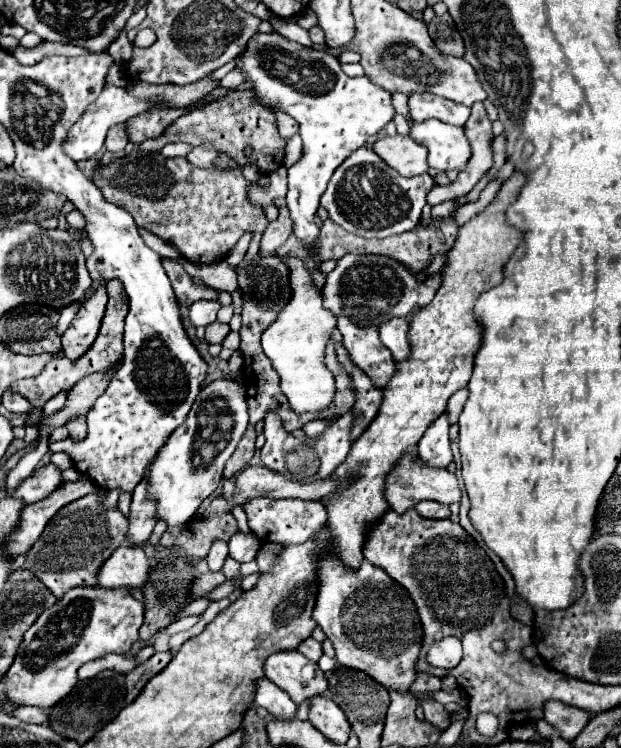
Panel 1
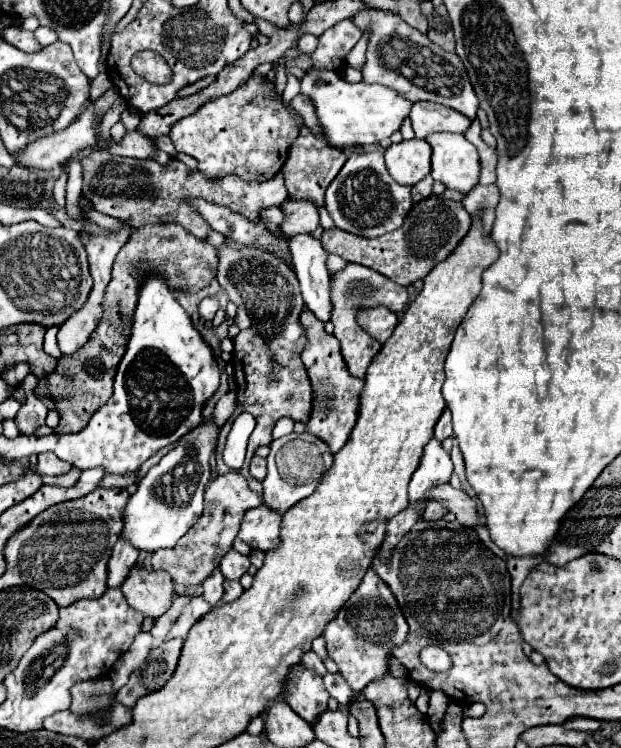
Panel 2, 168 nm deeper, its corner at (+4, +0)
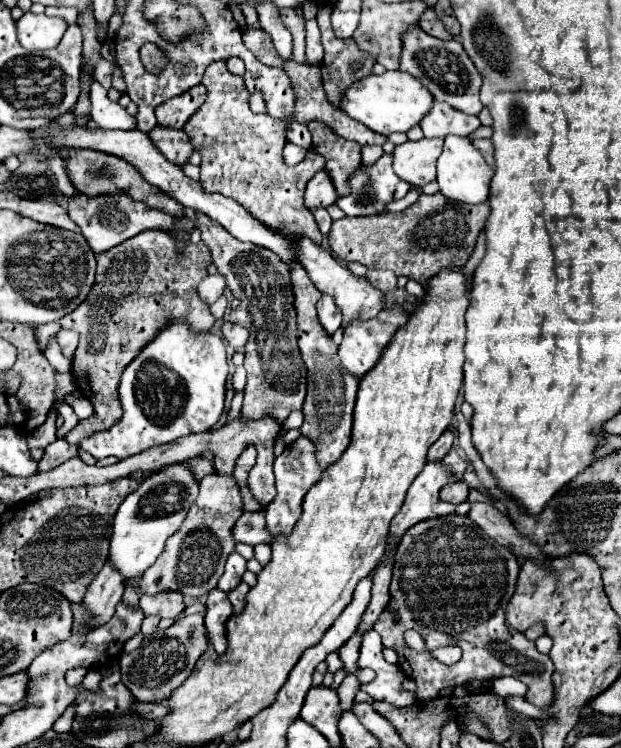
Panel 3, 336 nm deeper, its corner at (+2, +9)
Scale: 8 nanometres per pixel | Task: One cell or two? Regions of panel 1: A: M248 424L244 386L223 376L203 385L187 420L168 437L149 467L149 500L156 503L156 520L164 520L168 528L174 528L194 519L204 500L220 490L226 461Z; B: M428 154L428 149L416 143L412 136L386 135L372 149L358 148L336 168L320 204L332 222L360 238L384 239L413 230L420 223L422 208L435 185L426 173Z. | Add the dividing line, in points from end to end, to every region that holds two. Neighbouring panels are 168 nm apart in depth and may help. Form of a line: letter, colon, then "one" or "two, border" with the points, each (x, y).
A: one
B: two, border (373, 148), (403, 177), (412, 177), (425, 173)

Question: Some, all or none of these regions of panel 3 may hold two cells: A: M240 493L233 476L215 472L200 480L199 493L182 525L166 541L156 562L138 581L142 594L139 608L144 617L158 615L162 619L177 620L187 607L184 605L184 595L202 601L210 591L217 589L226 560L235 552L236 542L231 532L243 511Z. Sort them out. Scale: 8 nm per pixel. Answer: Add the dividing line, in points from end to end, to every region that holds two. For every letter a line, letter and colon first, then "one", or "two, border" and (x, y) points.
A: two, border (142, 594), (155, 595), (164, 593), (167, 590), (177, 590), (183, 595)

